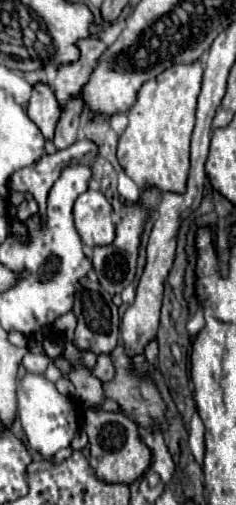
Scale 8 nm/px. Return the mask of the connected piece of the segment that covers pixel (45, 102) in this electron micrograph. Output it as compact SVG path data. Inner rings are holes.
M39 83L33 87L33 97L27 105L27 115L41 129L45 139L53 139L53 131L59 119L59 103L49 85Z

